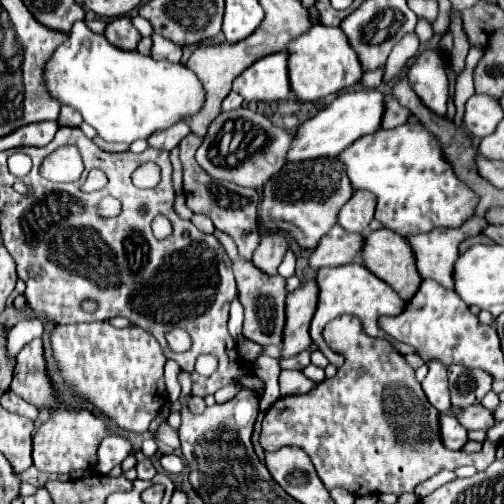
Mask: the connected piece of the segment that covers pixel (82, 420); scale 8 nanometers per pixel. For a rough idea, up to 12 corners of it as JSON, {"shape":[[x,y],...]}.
{"shape":[[55,410],[33,436],[33,464],[65,474],[93,468],[105,422]]}

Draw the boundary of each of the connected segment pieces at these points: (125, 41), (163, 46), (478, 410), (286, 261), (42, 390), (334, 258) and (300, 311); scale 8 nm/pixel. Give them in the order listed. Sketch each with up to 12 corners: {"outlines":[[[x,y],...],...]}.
{"outlines":[[[129,16],[107,22],[105,38],[117,48],[135,50],[141,34]],[[153,34],[149,56],[153,60],[179,62],[181,48]],[[481,404],[457,414],[467,430],[487,430],[495,424],[493,414]],[[287,252],[279,266],[279,276],[291,278],[295,274],[293,252]],[[41,338],[17,354],[11,390],[27,402],[55,402]],[[335,224],[309,256],[309,266],[343,266],[357,258],[363,236]],[[315,280],[285,300],[281,358],[309,350]]]}

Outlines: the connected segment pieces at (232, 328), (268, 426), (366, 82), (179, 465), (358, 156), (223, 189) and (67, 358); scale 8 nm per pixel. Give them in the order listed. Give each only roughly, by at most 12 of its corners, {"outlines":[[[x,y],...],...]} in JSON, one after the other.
{"outlines":[[[236,297],[230,304],[228,330],[237,342],[242,337],[244,310]],[[355,316],[323,330],[345,356],[279,398],[261,446],[303,448],[321,482],[413,494],[485,470],[439,444],[415,370]],[[383,68],[365,72],[363,88],[377,88],[381,84]],[[175,454],[161,456],[163,470],[181,474],[185,464]],[[419,122],[337,158],[403,236],[459,228],[479,200]],[[195,134],[179,142],[187,206],[251,260],[259,194],[207,176]],[[55,326],[71,394],[147,432],[167,358],[141,328]]]}

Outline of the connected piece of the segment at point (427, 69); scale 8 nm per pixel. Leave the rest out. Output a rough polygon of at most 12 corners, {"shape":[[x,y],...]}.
{"shape":[[425,50],[409,68],[409,86],[445,116],[449,82],[439,52]]}

